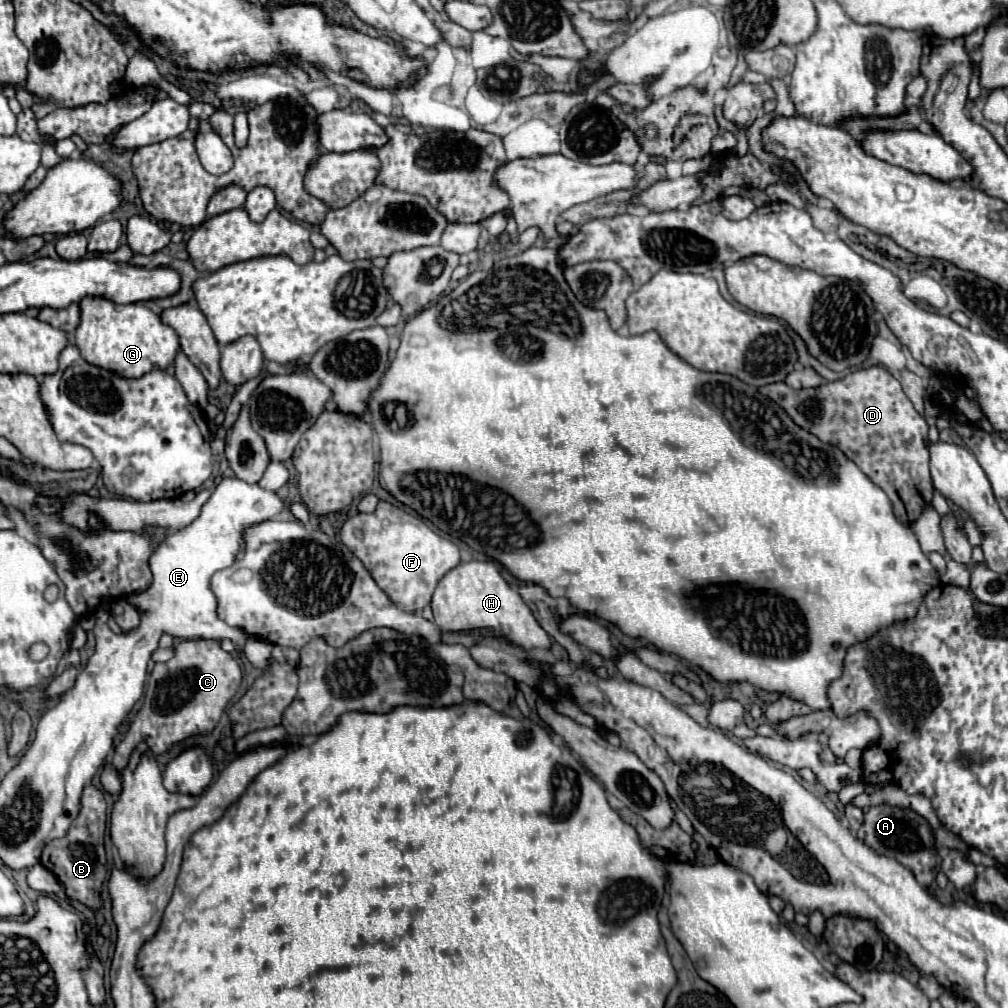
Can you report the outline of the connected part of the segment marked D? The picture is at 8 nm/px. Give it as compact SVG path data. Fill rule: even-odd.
M869 366L869 368L855 370L847 374L843 380L829 382L815 390L813 388L795 390L795 388L789 388L785 382L779 382L779 384L761 386L759 392L771 398L773 402L777 402L797 426L815 434L819 440L837 446L851 462L855 462L871 478L871 482L877 484L889 496L897 520L909 526L927 508L931 508L931 500L935 494L935 488L929 476L929 454L925 448L925 436L927 436L929 426L925 418L917 414L917 410L905 396L901 384L887 370L879 370L879 368L881 366Z

